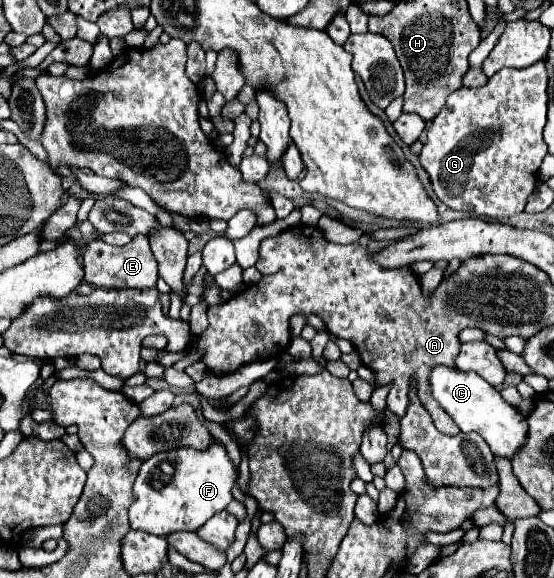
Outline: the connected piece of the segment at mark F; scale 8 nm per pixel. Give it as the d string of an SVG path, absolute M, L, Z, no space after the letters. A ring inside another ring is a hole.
M219 442L211 444L209 450L203 450L203 452L193 448L179 448L165 454L155 454L141 464L141 470L137 474L137 480L133 486L135 502L129 506L129 526L131 530L141 530L161 538L167 538L173 532L197 532L209 518L213 518L213 514L225 510L225 506L233 500L231 488L233 488L235 476L237 472L233 470L233 462L229 460L227 450ZM165 462L173 464L171 478L165 478Z

